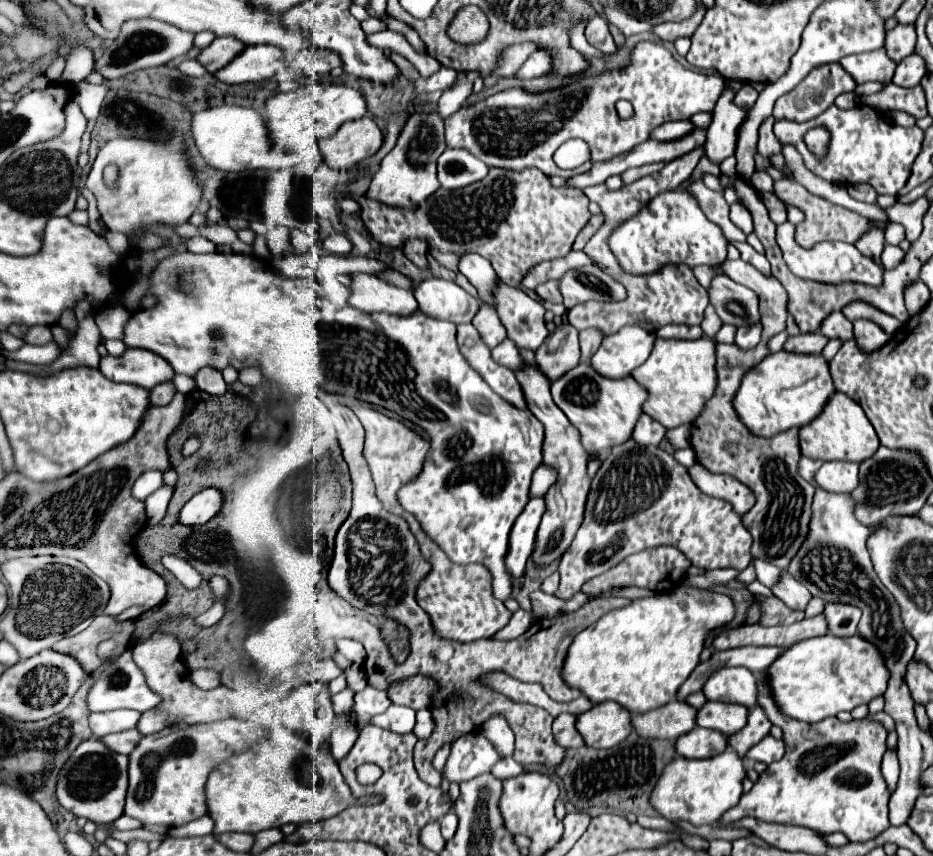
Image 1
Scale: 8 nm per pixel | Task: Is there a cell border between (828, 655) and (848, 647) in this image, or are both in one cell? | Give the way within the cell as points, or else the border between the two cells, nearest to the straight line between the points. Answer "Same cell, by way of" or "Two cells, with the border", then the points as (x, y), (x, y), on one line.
Same cell, by way of (838, 646)

